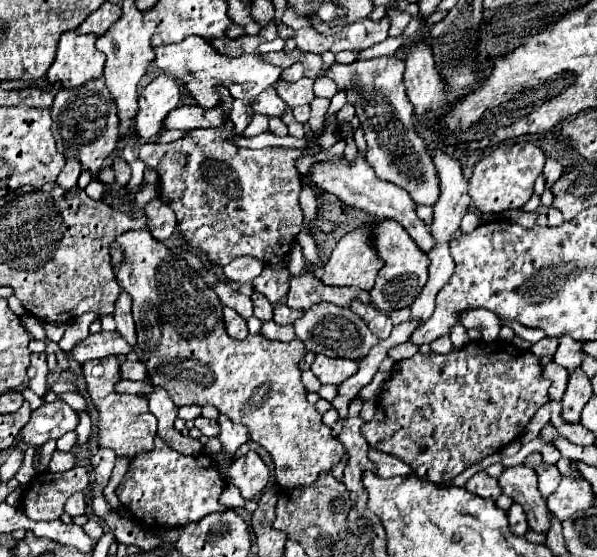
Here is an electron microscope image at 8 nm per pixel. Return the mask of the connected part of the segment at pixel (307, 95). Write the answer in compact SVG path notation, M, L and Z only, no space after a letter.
M301 78L299 82L293 82L293 84L275 84L275 86L279 86L277 88L279 98L291 108L295 108L299 104L309 104L315 98L311 78Z

